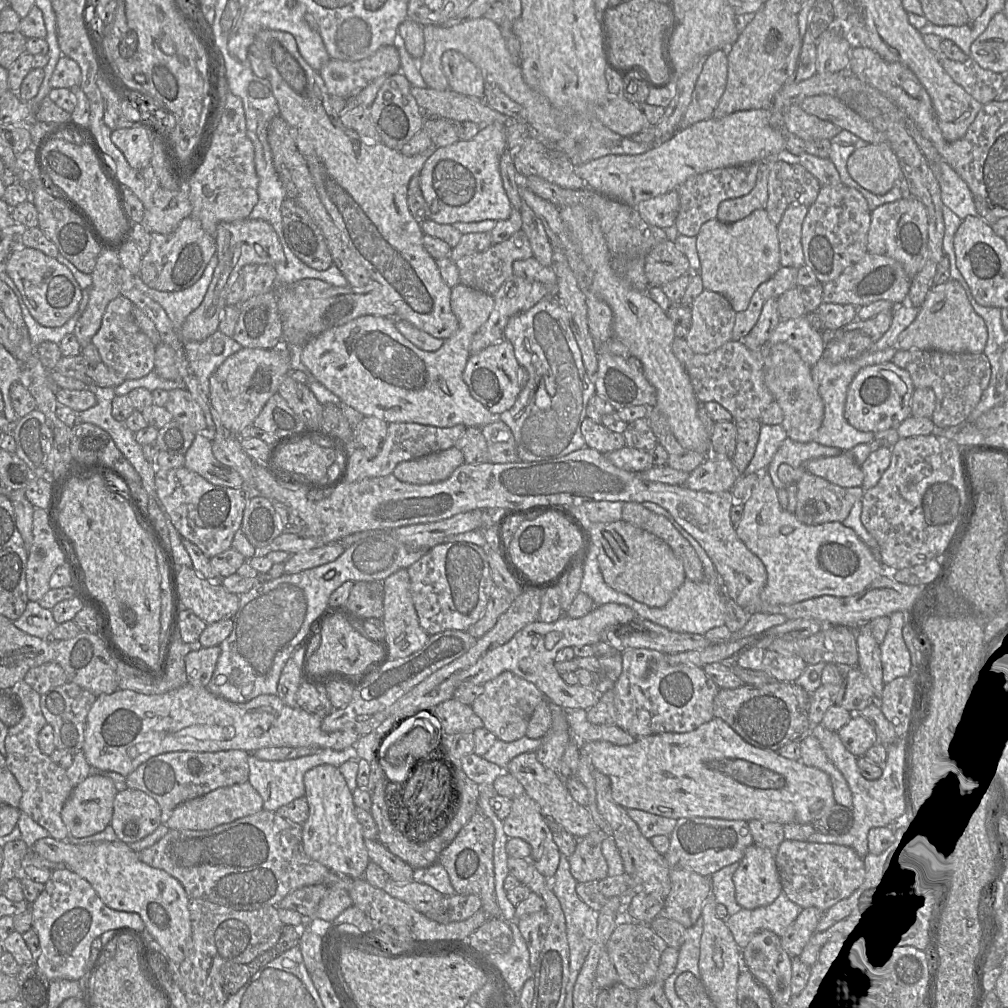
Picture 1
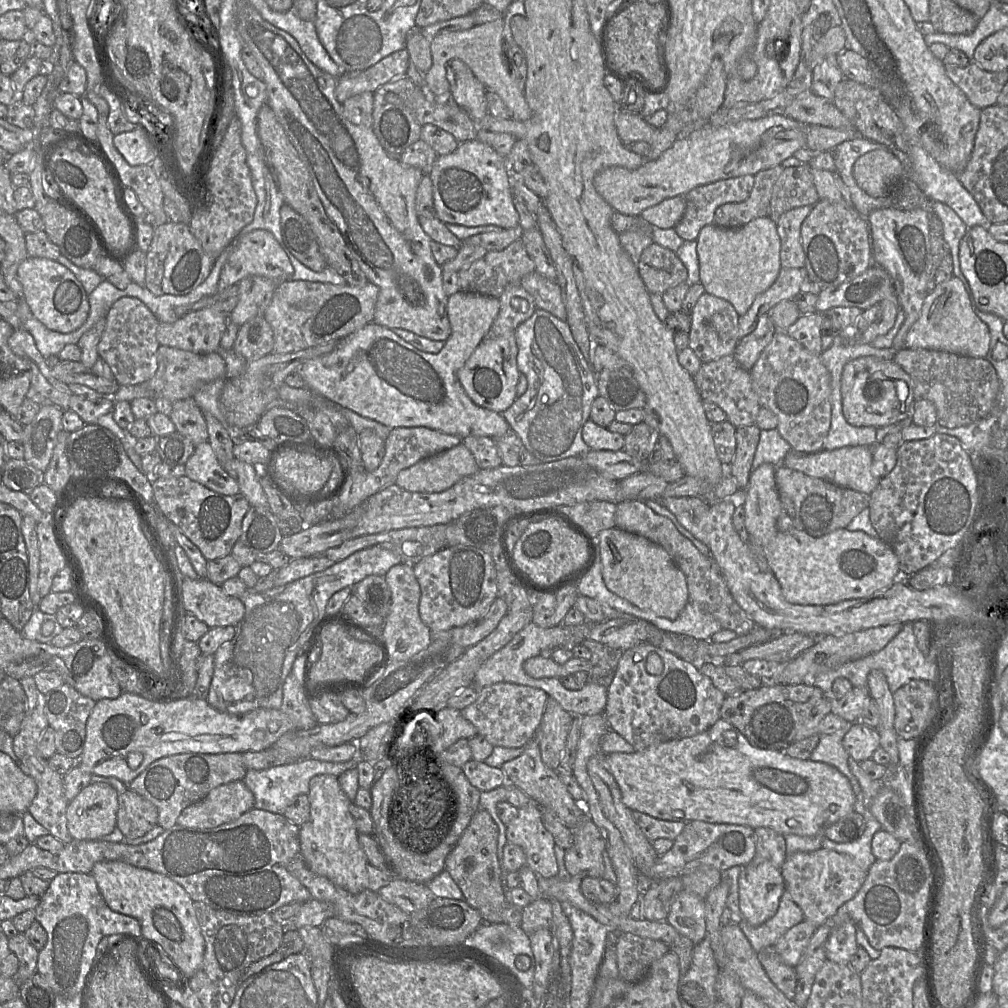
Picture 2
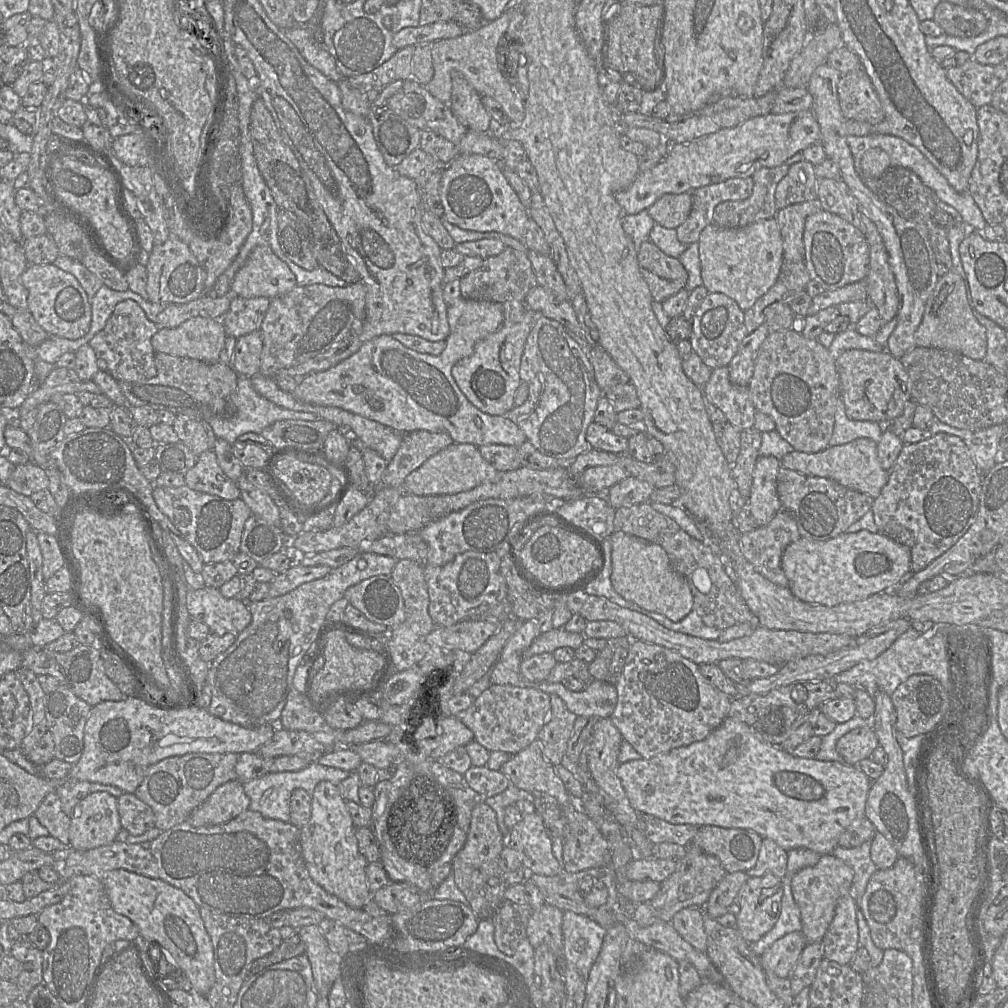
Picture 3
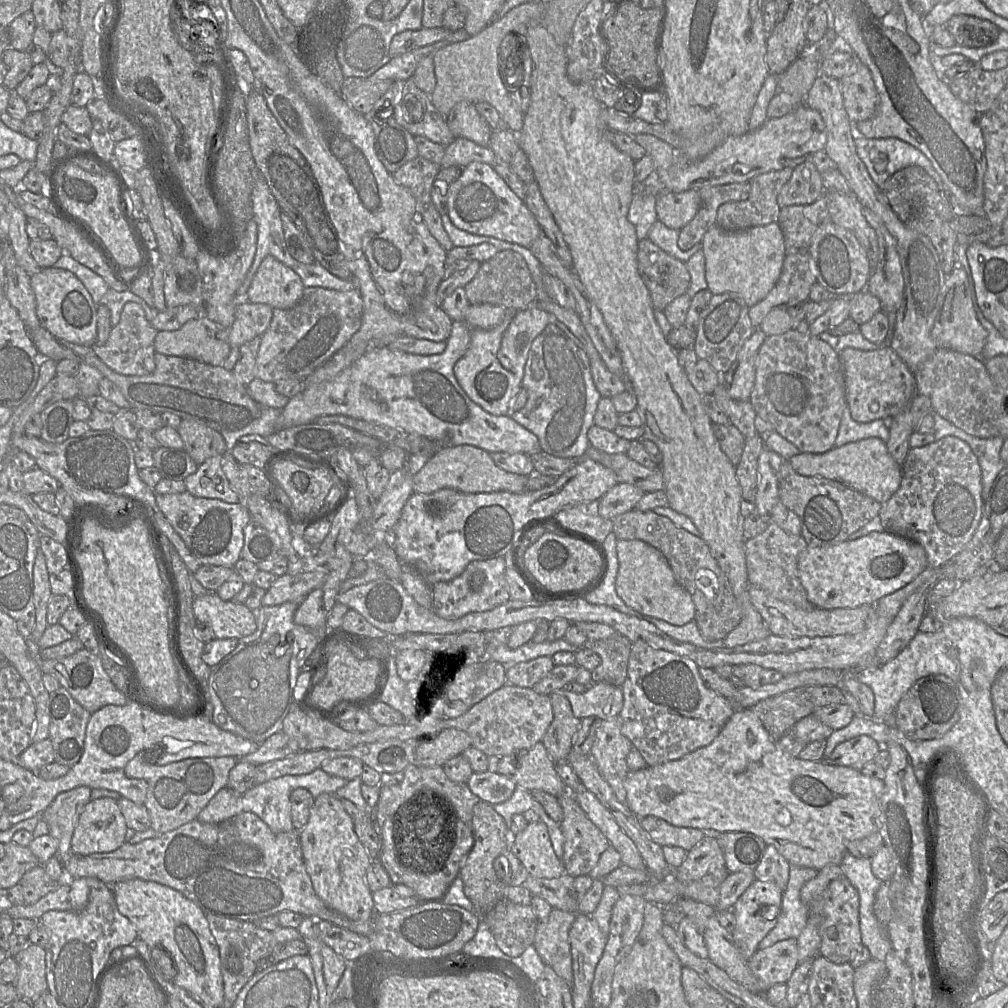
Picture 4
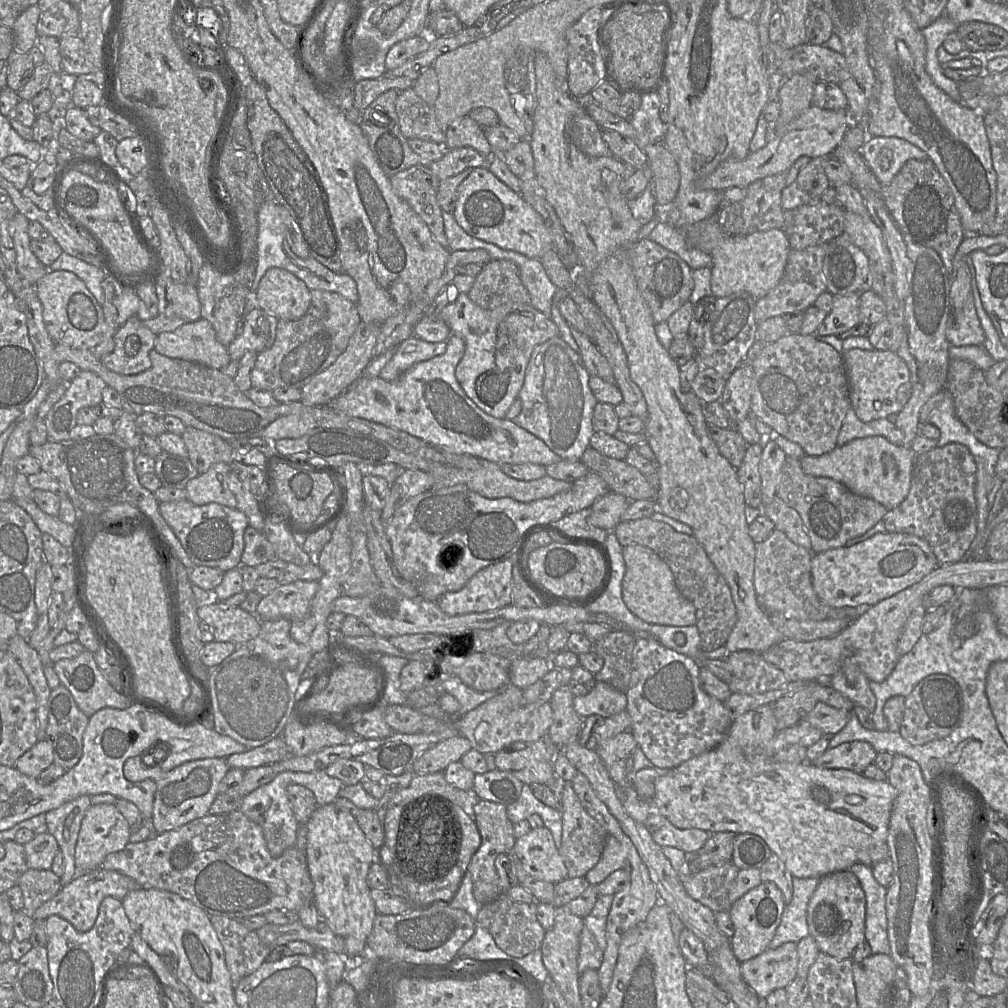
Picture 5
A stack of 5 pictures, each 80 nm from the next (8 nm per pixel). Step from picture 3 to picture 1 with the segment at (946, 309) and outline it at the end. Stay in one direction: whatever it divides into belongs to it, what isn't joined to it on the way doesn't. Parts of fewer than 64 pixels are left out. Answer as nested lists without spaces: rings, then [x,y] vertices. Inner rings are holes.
[[[954,279],[932,288],[915,320],[898,336],[898,350],[935,350],[945,353],[981,353],[988,339],[985,321],[970,304],[962,285]]]

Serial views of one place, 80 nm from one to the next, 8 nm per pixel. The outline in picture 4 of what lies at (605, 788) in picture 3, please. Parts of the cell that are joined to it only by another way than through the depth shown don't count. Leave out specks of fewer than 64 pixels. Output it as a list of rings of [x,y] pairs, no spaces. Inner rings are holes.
[[[614,717],[601,722],[589,754],[621,803],[626,803],[624,780],[629,772],[627,756],[633,747],[622,733],[619,717]]]

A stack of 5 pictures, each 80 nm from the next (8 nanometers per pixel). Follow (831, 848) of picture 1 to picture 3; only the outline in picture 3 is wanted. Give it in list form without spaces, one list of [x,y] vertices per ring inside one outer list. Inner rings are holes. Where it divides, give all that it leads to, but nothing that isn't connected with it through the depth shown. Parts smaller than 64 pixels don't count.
[[[833,854],[822,855],[814,866],[799,870],[791,880],[793,898],[801,912],[802,933],[807,944],[821,941],[831,924],[838,900],[850,893],[854,873]]]

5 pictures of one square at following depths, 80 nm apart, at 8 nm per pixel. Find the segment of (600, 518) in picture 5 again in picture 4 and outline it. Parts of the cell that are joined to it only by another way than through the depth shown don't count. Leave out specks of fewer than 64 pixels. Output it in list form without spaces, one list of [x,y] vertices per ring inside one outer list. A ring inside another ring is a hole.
[[[617,483],[598,501],[598,511],[601,517],[612,520],[616,516],[635,508],[644,492],[628,483]]]

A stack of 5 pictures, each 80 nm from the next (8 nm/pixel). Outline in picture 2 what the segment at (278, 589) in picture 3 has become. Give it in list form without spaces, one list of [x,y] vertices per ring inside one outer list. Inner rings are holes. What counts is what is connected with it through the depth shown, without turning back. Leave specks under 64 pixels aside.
[[[322,555],[291,559],[287,565],[277,570],[274,587],[280,587],[313,573],[324,571],[334,563]]]

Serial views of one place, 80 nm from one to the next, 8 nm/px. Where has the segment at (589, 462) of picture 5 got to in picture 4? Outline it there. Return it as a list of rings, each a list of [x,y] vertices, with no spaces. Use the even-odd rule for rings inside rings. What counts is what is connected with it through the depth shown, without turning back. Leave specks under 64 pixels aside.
[[[589,446],[584,458],[591,459],[612,470],[618,483],[631,484],[644,493],[664,490],[664,479],[660,466],[646,468],[629,458],[626,453],[608,454]]]

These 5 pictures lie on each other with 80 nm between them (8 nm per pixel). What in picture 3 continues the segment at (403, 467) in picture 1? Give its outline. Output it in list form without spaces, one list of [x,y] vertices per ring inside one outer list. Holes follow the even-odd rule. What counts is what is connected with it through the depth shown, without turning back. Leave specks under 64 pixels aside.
[[[452,444],[440,451],[404,480],[403,489],[416,496],[454,495],[469,491],[485,482],[498,480],[500,472],[487,462],[473,444]]]

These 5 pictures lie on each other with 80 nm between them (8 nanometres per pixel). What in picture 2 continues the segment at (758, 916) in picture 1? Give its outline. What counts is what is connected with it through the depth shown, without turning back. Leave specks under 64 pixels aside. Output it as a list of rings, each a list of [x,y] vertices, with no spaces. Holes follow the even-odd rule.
[[[785,885],[785,892],[780,898],[778,910],[772,918],[759,926],[752,926],[744,920],[740,921],[738,925],[754,951],[758,953],[763,948],[773,946],[788,930],[803,920],[803,912],[792,900]]]

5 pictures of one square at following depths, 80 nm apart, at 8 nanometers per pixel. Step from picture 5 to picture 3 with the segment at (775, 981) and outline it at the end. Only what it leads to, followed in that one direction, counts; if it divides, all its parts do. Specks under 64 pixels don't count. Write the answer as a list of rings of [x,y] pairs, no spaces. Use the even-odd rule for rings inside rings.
[[[802,931],[791,932],[776,940],[761,955],[763,969],[780,978],[789,978],[807,942]]]

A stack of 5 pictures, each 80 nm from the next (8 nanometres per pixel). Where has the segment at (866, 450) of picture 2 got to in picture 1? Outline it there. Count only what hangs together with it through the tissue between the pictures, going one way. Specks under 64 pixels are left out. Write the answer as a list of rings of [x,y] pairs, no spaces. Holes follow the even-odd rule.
[[[847,452],[809,460],[805,463],[805,470],[841,487],[859,487],[864,478],[861,466]]]

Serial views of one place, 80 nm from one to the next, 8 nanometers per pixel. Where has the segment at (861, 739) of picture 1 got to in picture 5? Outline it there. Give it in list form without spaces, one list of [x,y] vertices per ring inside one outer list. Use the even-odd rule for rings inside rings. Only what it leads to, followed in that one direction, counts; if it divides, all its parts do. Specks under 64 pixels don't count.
[[[865,741],[843,743],[835,748],[828,748],[820,757],[810,762],[825,769],[847,769],[863,774],[864,770],[875,763],[876,750]]]

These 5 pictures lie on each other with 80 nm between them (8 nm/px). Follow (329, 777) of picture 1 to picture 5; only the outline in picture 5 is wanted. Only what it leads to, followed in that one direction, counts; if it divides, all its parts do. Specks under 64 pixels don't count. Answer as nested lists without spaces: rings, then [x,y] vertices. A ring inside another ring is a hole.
[[[335,803],[317,806],[306,822],[307,867],[314,884],[314,902],[320,915],[320,920],[327,923],[330,929],[345,941],[345,959],[358,960],[363,955],[367,938],[373,929],[377,910],[370,895],[367,874],[370,866],[376,861],[376,850],[368,841],[354,816],[341,810]]]

